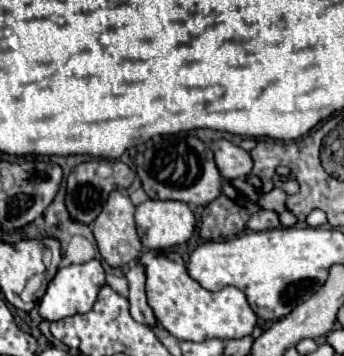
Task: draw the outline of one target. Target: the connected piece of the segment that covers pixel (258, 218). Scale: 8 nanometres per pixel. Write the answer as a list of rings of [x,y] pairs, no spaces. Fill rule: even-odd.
[[[259,210],[255,212],[249,222],[247,222],[247,228],[249,230],[255,230],[255,232],[261,232],[261,230],[271,230],[271,228],[279,228],[279,218],[275,212],[269,212],[269,210]]]

